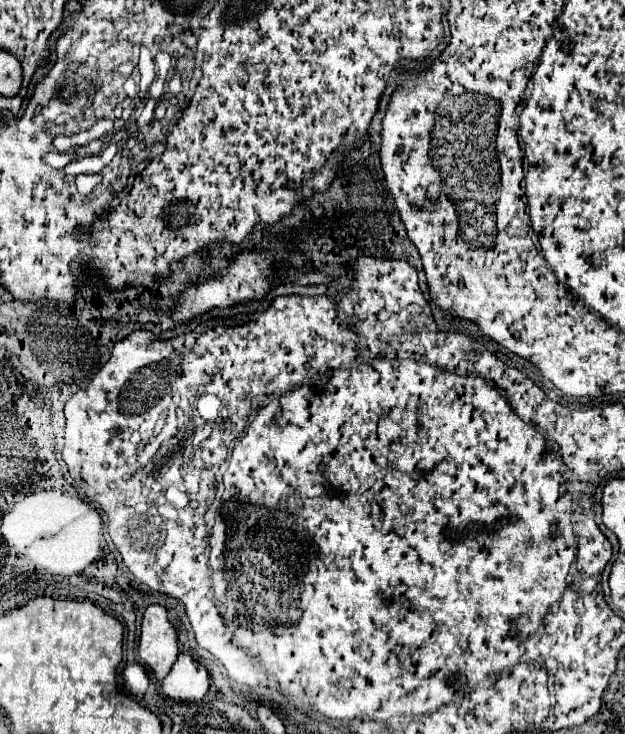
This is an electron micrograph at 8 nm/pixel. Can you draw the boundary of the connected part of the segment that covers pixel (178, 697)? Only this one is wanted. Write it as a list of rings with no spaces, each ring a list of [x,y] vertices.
[[[180,655],[162,683],[162,693],[174,703],[204,699],[210,689],[210,673],[192,655]]]

